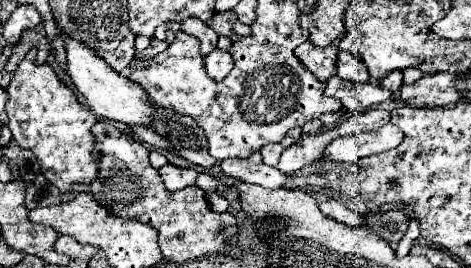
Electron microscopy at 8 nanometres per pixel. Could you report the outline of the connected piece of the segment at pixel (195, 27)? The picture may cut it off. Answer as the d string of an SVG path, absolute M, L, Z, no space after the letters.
M186 19L186 21L182 21L182 27L180 29L200 41L202 55L208 55L216 47L218 35L204 21L200 21L200 19Z

